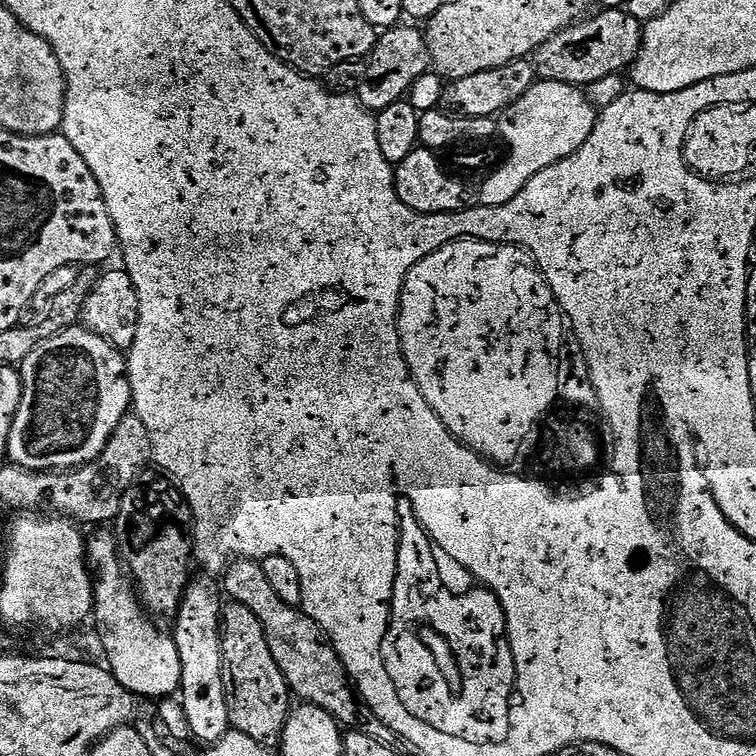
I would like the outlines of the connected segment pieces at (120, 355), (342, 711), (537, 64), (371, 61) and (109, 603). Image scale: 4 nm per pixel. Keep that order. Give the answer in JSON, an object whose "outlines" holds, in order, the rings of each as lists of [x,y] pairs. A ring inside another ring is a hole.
{"outlines":[[[[83,326],[70,328],[46,342],[42,342],[42,346],[38,346],[38,350],[34,350],[19,365],[18,371],[24,383],[24,389],[22,390],[22,402],[18,406],[18,414],[14,414],[14,422],[10,426],[8,459],[11,463],[18,465],[19,468],[25,468],[31,472],[68,472],[72,468],[81,468],[83,464],[94,462],[94,458],[98,458],[98,454],[102,454],[106,442],[110,442],[114,430],[118,430],[118,422],[122,422],[122,418],[129,415],[132,408],[132,387],[128,377],[128,361],[125,353],[110,342],[106,342],[106,338],[89,332]]],[[[237,558],[228,566],[227,572],[223,573],[223,591],[228,591],[229,601],[246,606],[258,622],[262,622],[262,630],[266,634],[266,642],[270,646],[270,654],[274,654],[274,662],[278,662],[278,670],[286,678],[291,695],[297,701],[313,704],[326,714],[330,714],[336,719],[337,724],[348,730],[355,730],[370,738],[382,742],[382,746],[396,747],[401,754],[407,753],[409,747],[407,742],[398,739],[394,730],[386,726],[377,716],[363,714],[362,704],[358,699],[358,693],[348,679],[348,671],[344,668],[342,658],[332,645],[332,639],[300,608],[291,608],[278,598],[278,593],[270,587],[270,581],[266,578],[266,573],[262,571],[259,560],[245,560]]],[[[604,8],[597,16],[584,19],[577,19],[569,28],[537,46],[530,63],[540,80],[587,86],[598,82],[598,78],[623,73],[636,59],[642,35],[641,21],[618,8]]],[[[397,26],[381,31],[371,56],[367,57],[366,78],[358,89],[358,99],[363,108],[375,114],[390,106],[390,102],[405,99],[414,82],[432,68],[432,59],[423,31],[416,26]]],[[[108,530],[93,532],[96,533],[89,535],[86,540],[86,555],[94,585],[94,621],[100,631],[97,632],[98,639],[104,647],[103,659],[108,659],[106,667],[112,677],[137,698],[175,697],[182,682],[182,661],[178,658],[178,646],[167,631],[159,632],[156,629],[157,621],[140,603],[128,569],[120,558],[115,535]]]]}

